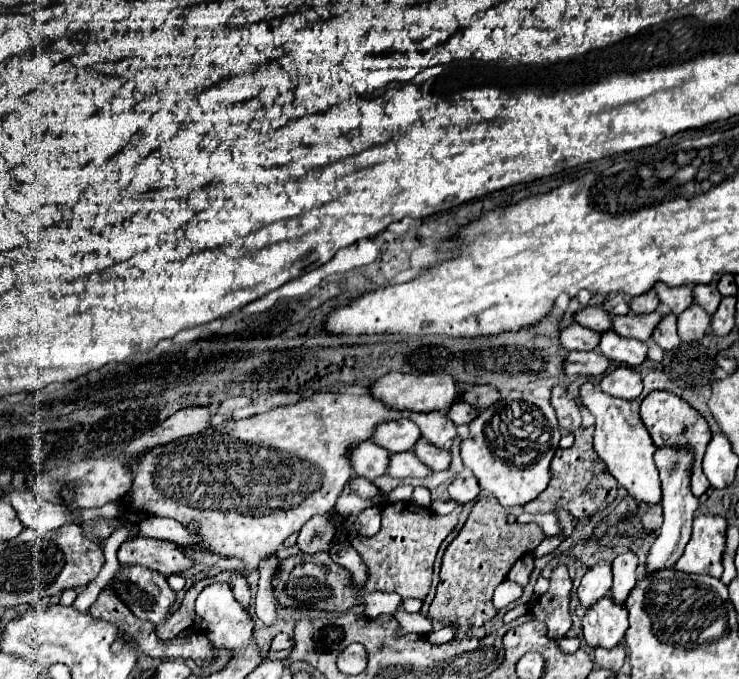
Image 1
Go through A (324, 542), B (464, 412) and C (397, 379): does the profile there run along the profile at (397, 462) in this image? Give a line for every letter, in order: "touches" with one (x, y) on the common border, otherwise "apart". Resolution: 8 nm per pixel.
A: apart
B: apart
C: apart

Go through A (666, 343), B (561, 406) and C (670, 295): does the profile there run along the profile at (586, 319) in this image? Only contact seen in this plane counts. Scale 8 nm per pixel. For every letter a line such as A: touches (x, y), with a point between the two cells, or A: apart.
A: apart
B: apart
C: apart

